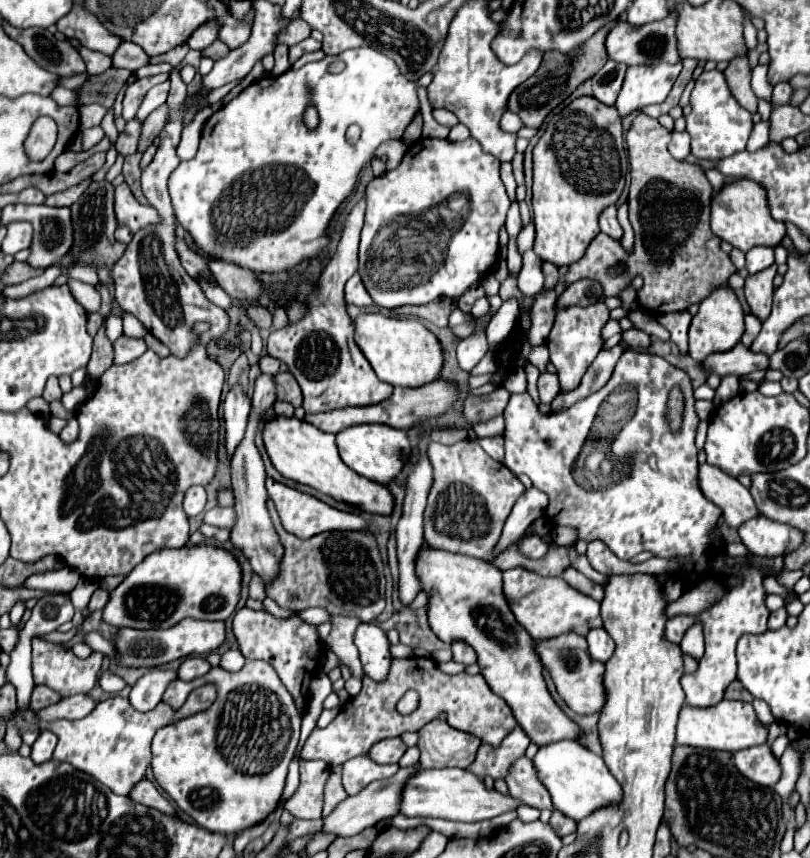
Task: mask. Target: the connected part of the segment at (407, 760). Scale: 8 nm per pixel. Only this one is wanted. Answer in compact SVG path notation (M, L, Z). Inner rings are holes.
M416 746L408 747L402 759L400 759L400 767L414 767L418 763L420 751Z

